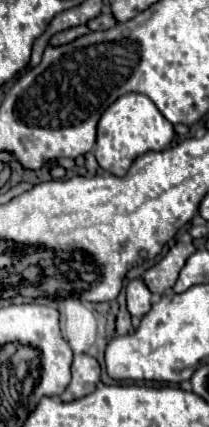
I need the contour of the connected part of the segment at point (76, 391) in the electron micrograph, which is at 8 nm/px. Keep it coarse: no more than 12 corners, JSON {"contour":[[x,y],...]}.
{"contour":[[79,354],[71,366],[71,384],[59,396],[71,402],[99,384],[95,358]]}

